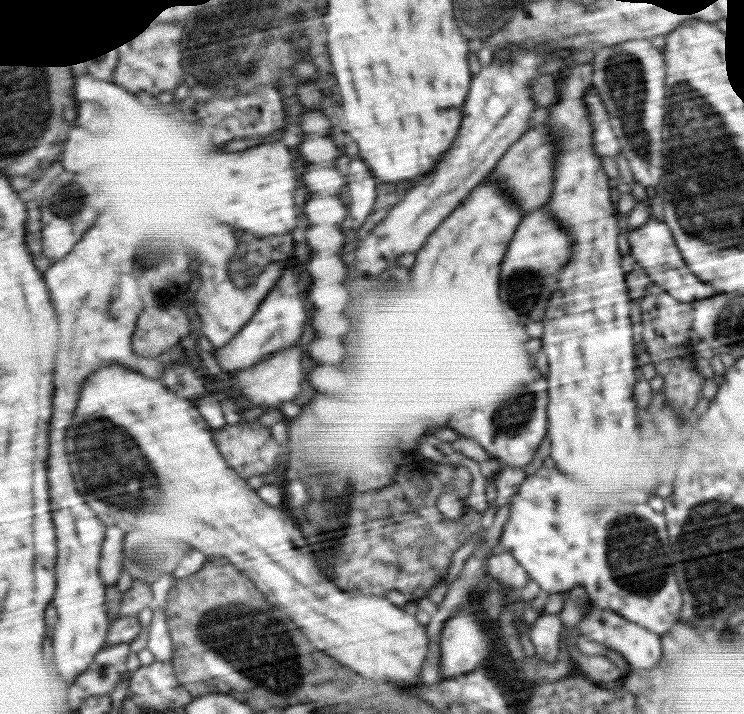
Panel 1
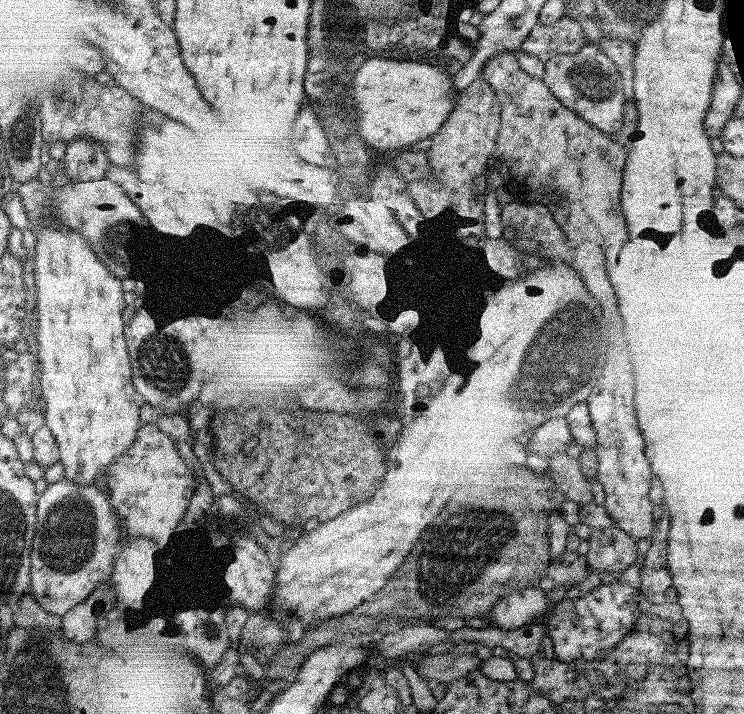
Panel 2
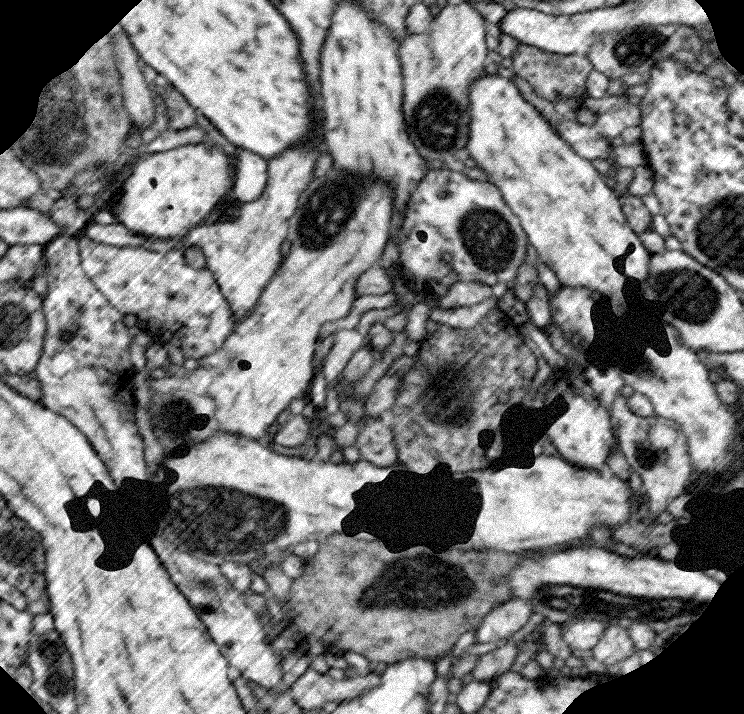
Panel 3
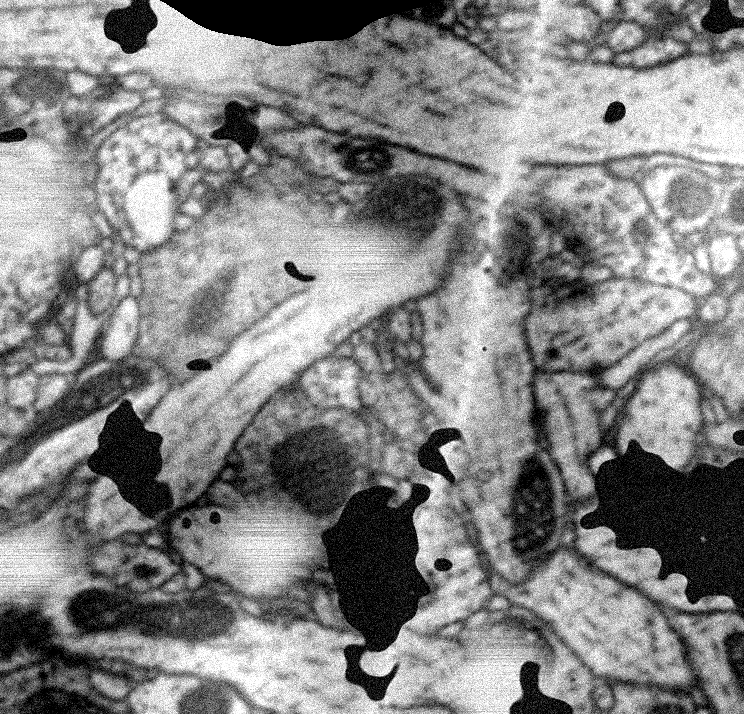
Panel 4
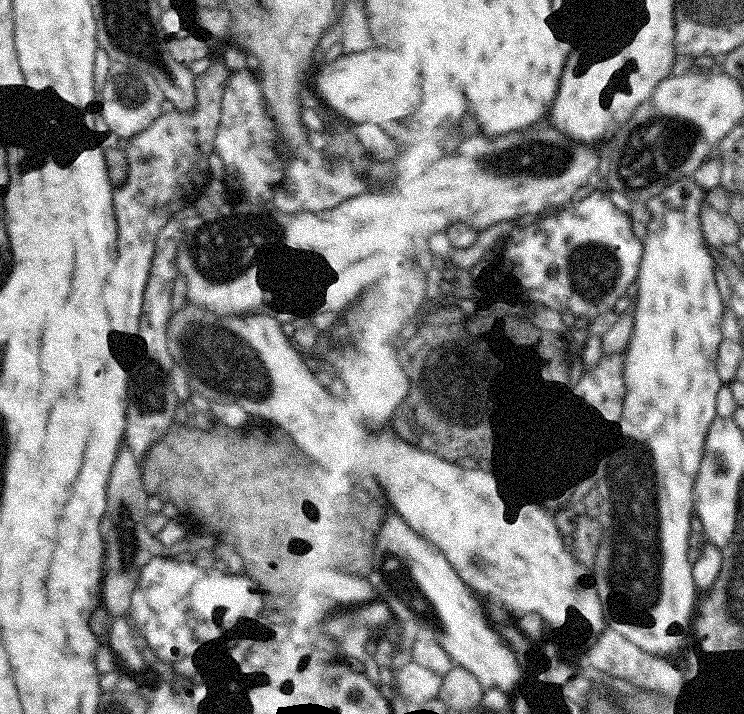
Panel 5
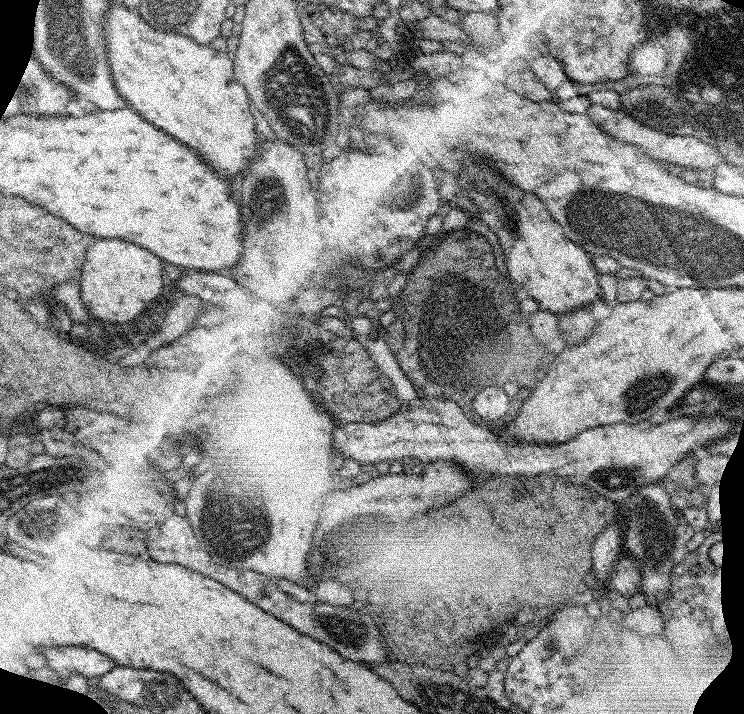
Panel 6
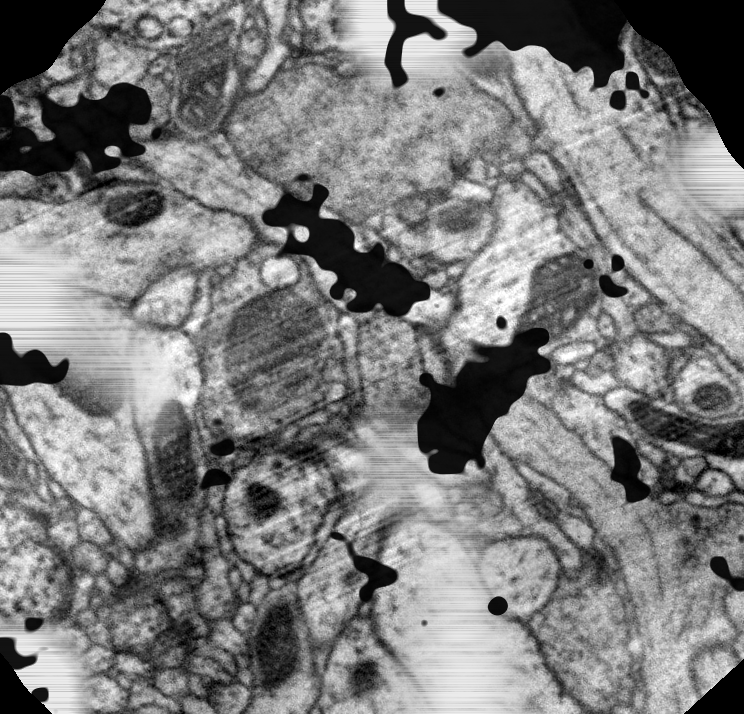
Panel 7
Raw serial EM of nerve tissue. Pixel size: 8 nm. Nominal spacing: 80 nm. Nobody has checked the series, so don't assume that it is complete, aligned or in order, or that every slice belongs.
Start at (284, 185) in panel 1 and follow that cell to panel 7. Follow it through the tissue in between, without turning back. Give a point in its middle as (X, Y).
(521, 572)

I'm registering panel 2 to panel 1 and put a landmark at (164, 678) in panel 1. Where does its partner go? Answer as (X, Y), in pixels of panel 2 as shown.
(555, 567)

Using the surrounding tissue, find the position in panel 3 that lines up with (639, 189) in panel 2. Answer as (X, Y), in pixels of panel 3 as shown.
(52, 436)

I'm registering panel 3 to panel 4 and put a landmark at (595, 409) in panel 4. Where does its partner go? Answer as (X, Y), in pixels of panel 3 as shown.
(223, 233)

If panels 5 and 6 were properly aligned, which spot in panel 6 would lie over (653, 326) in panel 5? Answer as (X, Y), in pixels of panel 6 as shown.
(474, 146)

